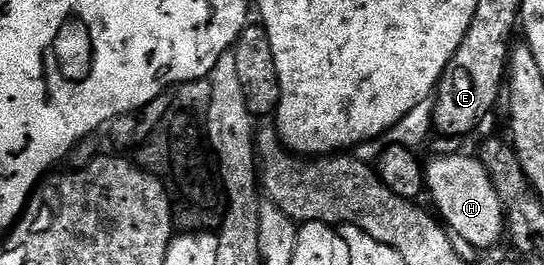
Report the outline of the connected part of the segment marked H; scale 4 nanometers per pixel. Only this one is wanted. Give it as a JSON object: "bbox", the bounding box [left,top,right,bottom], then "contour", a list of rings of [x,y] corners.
{"bbox":[424,156,508,249],"contour":[[[477,156],[438,157],[425,166],[424,172],[428,197],[430,193],[434,200],[433,208],[459,242],[467,241],[478,249],[490,249],[501,239],[502,232],[507,232],[508,216],[502,199],[489,171]]]}

